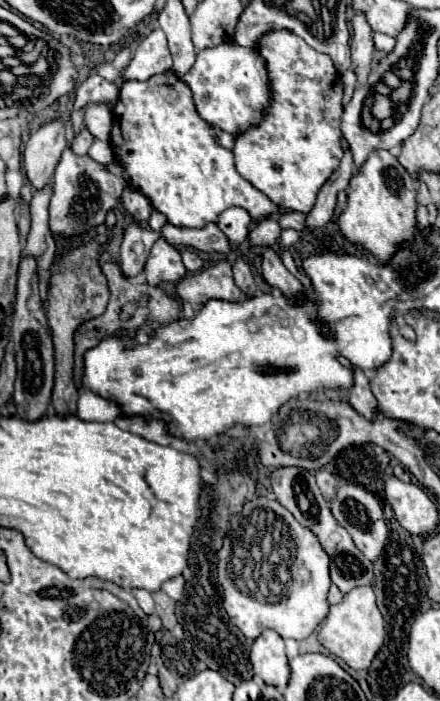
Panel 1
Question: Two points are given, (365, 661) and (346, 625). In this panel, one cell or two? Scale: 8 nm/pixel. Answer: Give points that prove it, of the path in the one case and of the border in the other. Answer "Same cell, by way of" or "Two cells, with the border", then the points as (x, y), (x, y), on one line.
Same cell, by way of (357, 646)

